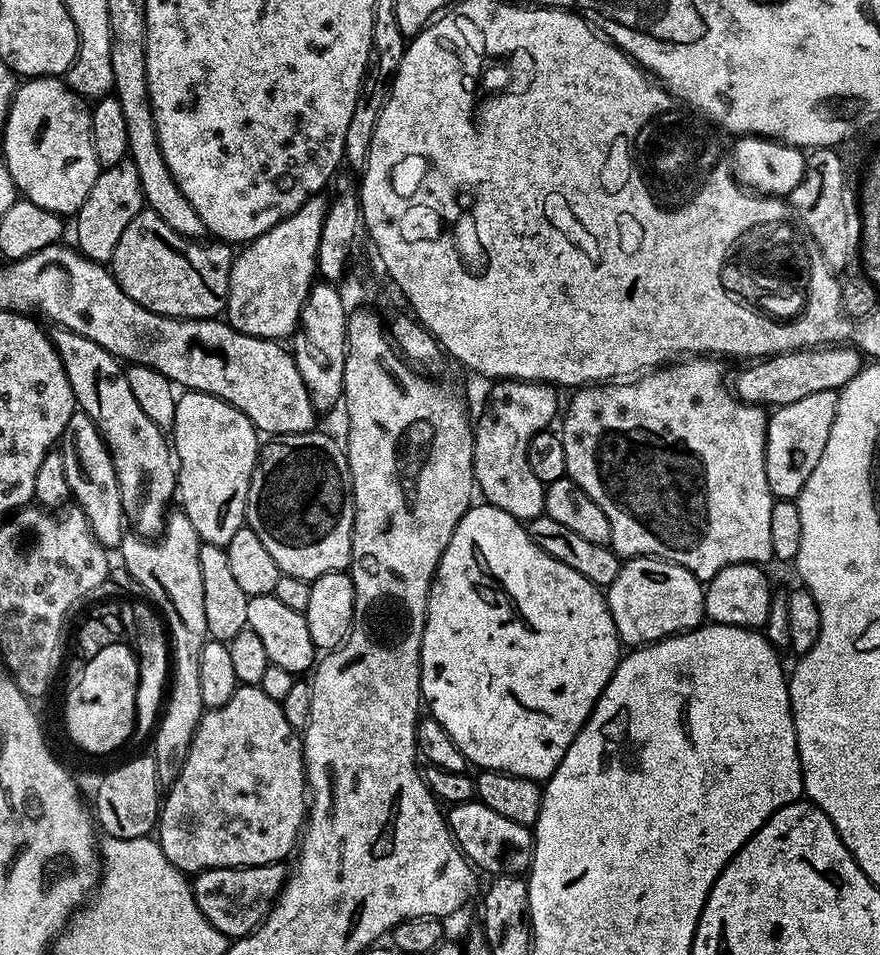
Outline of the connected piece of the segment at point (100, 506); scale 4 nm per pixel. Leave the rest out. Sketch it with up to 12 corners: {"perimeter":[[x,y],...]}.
{"perimeter":[[87,414],[62,437],[66,482],[102,547],[126,535],[112,456]]}

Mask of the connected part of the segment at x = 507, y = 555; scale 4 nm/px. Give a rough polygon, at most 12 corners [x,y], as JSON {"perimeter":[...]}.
{"perimeter":[[480,502],[432,577],[420,694],[547,782],[622,659],[605,593]]}

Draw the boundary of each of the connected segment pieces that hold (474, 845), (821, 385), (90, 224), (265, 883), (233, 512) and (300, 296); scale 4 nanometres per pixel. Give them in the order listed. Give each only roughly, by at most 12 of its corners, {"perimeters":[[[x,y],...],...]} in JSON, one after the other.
{"perimeters":[[[475,798],[451,805],[453,840],[481,873],[531,868],[534,832]],[[851,346],[779,352],[741,367],[734,395],[781,408],[860,373]],[[132,160],[104,168],[74,213],[75,247],[111,261],[145,211]],[[283,863],[206,868],[191,881],[210,926],[250,936],[276,903]],[[184,390],[170,432],[178,504],[205,544],[245,527],[258,433]],[[325,205],[297,212],[235,253],[234,330],[296,331],[318,276]]]}

